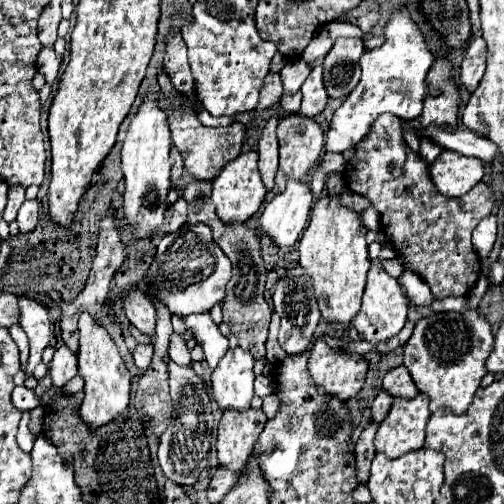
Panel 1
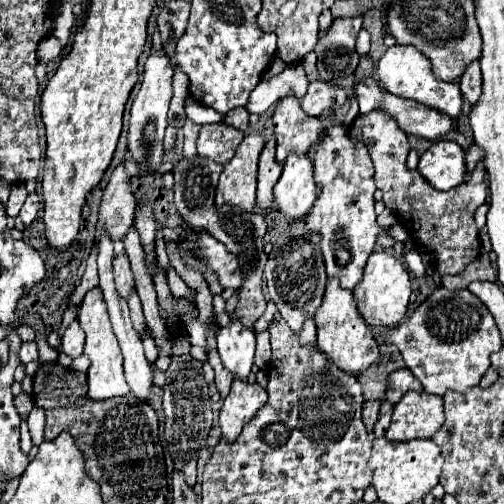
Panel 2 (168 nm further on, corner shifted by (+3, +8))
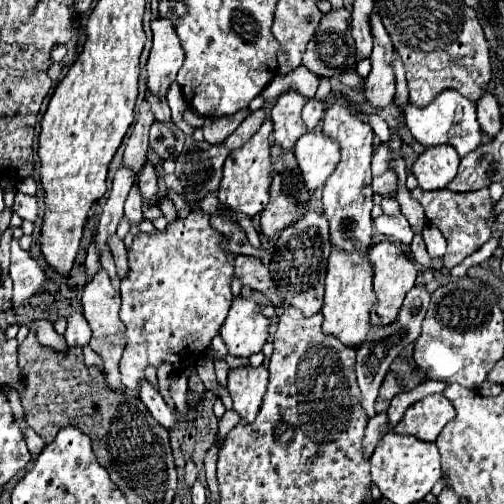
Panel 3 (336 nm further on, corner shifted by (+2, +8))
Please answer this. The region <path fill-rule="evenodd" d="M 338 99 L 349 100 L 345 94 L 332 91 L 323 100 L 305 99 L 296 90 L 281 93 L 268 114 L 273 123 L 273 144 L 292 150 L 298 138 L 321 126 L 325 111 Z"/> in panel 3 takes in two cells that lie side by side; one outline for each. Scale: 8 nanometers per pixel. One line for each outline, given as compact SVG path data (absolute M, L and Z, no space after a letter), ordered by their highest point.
M287 90L277 98L268 114L273 123L271 139L274 145L292 150L297 139L307 133L308 128L302 119L305 101L305 96L296 90Z
M329 92L327 98L323 100L317 100L317 98L308 98L305 101L305 105L302 108L302 119L308 128L308 131L316 129L321 126L322 118L325 111L335 103L338 99L349 100L345 94L341 92Z

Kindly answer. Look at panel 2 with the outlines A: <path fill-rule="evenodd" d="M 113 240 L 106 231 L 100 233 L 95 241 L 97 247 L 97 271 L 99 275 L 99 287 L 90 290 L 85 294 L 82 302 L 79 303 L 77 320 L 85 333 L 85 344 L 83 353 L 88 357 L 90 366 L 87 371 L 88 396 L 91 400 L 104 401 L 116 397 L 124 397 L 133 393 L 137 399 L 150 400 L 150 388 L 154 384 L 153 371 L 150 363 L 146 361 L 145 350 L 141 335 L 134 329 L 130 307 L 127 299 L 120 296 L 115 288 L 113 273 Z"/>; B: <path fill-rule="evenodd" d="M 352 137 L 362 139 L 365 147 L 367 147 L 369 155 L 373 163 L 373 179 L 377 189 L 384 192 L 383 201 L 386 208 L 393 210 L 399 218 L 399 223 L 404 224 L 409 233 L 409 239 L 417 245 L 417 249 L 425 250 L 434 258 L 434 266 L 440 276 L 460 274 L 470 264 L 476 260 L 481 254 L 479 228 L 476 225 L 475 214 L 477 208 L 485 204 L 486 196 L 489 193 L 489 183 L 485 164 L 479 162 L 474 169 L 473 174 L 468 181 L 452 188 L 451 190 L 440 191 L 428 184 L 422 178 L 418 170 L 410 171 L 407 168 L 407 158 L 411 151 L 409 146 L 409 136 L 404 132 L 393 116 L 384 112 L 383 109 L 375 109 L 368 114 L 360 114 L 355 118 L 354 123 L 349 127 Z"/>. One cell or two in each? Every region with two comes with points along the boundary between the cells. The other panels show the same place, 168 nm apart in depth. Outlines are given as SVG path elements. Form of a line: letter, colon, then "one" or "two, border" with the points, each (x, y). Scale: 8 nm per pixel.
A: two, border (99, 286), (113, 334), (120, 348), (125, 381), (131, 392)
B: one

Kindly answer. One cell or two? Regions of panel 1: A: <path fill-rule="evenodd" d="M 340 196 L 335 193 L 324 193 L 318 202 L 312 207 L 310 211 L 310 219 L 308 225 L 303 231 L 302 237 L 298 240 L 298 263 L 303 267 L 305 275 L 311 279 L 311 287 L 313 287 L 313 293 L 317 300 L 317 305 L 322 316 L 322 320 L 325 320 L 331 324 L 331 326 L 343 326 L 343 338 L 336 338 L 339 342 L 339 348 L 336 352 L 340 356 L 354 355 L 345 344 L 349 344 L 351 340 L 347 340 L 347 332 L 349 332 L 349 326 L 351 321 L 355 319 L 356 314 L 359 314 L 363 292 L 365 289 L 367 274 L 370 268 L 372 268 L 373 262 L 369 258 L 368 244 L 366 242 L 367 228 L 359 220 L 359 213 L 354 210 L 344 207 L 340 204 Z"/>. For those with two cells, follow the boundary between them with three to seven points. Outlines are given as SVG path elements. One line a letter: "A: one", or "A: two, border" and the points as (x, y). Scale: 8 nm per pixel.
A: one

